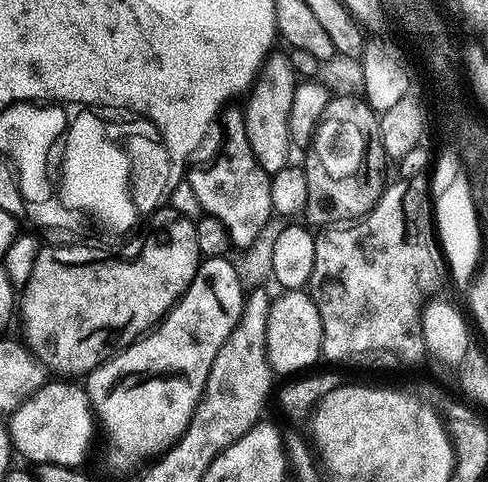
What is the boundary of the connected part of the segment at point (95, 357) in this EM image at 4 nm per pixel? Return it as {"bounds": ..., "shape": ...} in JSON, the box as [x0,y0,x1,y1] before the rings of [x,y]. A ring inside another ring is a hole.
{"bounds":[17,208,201,375],"shape":[[[170,208],[156,210],[146,221],[151,226],[149,238],[138,242],[134,236],[128,237],[120,250],[102,250],[99,246],[80,244],[44,245],[40,249],[29,280],[22,283],[17,314],[20,319],[23,317],[22,341],[52,375],[90,374],[112,354],[133,345],[144,334],[156,329],[189,288],[201,261],[195,222]],[[155,230],[161,230],[161,238],[171,242],[157,242],[159,238],[155,238]]]}

